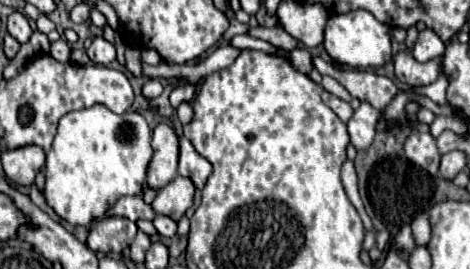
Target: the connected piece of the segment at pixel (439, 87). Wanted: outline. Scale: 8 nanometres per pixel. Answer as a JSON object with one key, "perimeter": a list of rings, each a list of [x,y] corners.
{"perimeter":[[[442,71],[440,77],[438,77],[432,85],[416,87],[414,91],[416,91],[416,93],[422,93],[422,95],[426,95],[426,97],[430,97],[430,99],[436,101],[438,105],[444,105],[444,103],[446,103],[446,87],[448,87],[448,79],[446,79],[446,73]]]}

